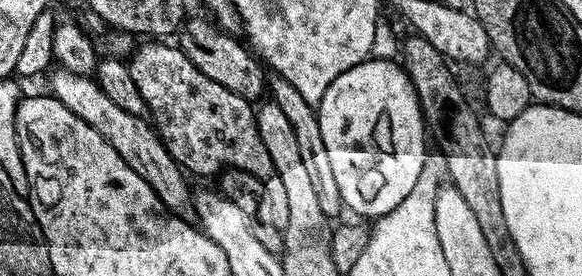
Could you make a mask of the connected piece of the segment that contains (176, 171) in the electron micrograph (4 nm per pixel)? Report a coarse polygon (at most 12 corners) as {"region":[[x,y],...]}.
{"region":[[63,69],[49,87],[160,197],[189,212],[192,187],[143,116]]}

